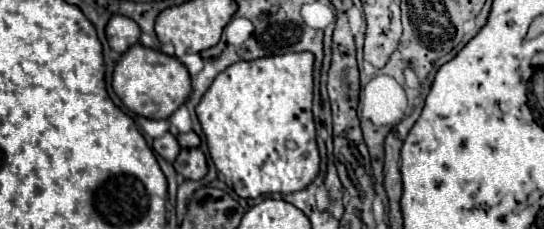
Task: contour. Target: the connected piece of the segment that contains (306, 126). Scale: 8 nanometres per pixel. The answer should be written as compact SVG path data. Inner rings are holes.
M310 52L270 56L270 58L260 58L256 62L236 62L236 64L232 64L230 68L226 68L224 72L220 72L216 76L216 80L212 82L212 86L208 88L208 92L202 96L200 104L196 106L198 120L200 120L202 130L206 134L206 140L208 140L210 156L212 156L218 172L226 176L226 184L240 198L258 198L258 196L266 196L266 194L292 194L292 192L298 192L298 190L306 188L318 176L318 172L320 172L320 154L318 154L318 146L316 146L316 126L314 126L314 118L312 118L312 90L314 90L312 72L314 72L314 54L310 54ZM288 142L296 142L296 148L288 148Z

